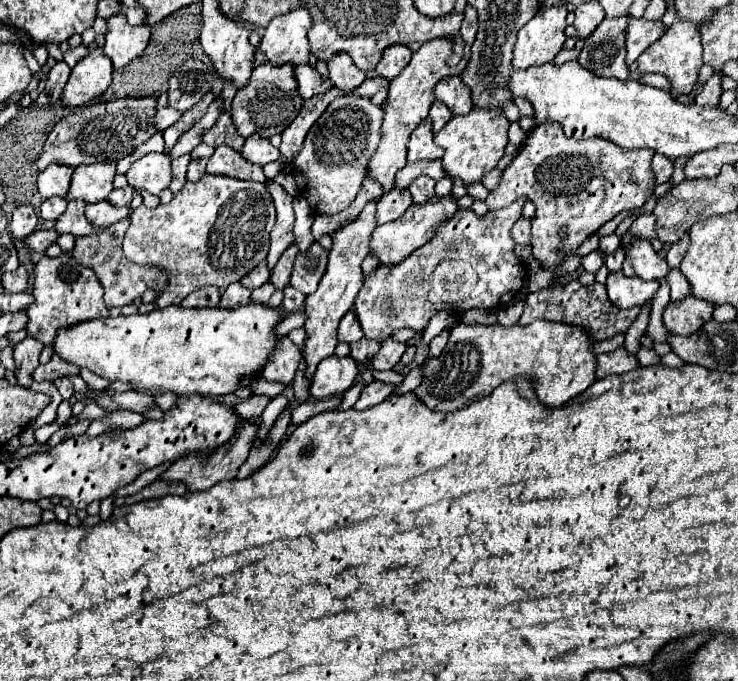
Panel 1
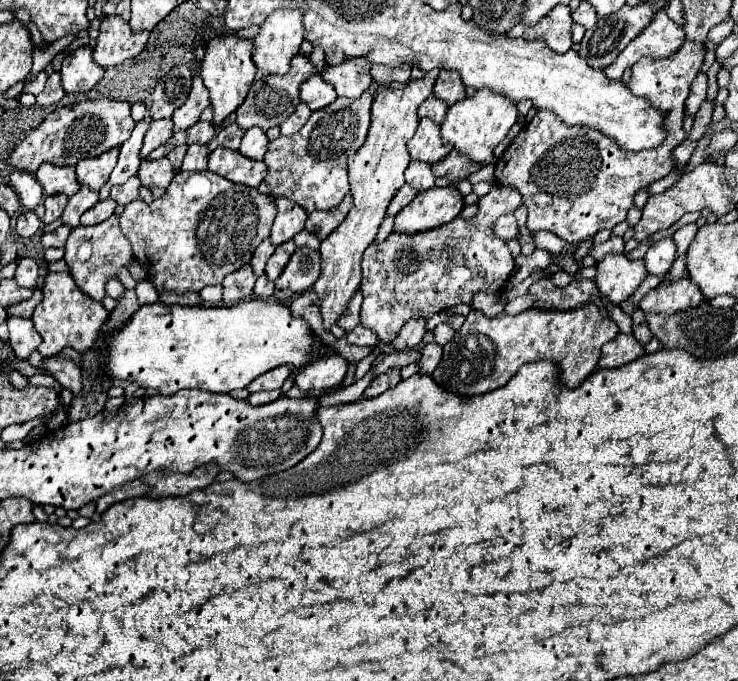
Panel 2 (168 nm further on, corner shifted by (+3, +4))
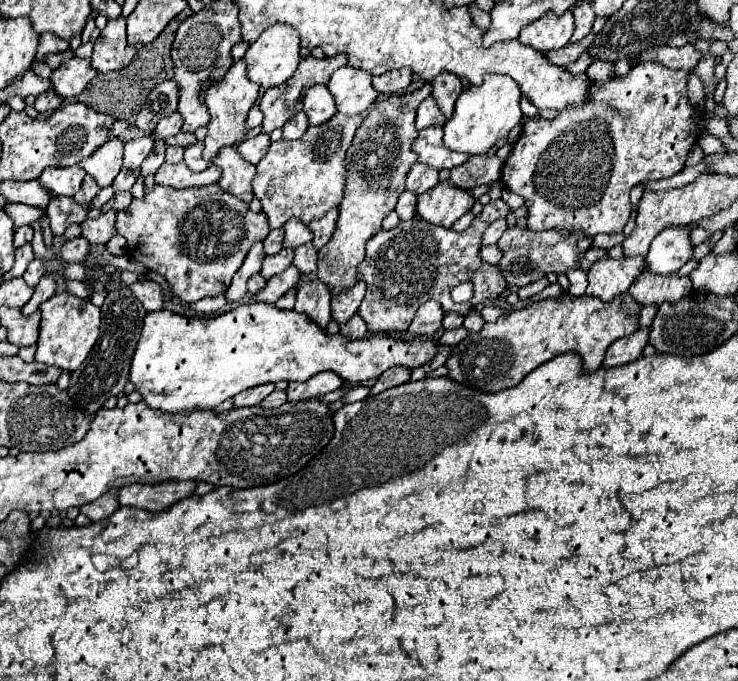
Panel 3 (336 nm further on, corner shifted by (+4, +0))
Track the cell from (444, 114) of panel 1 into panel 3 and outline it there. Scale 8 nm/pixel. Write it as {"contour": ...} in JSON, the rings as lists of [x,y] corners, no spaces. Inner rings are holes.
{"contour":[[[427,96],[419,108],[417,108],[417,130],[423,130],[423,128],[429,128],[429,126],[443,126],[445,124],[445,116],[441,114],[441,110],[437,108],[435,100],[431,96]]]}

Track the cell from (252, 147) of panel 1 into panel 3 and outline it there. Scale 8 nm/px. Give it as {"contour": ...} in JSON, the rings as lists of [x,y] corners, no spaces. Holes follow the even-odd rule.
{"contour":[[[259,134],[259,136],[255,136],[255,138],[247,138],[247,140],[243,140],[239,146],[237,146],[237,150],[241,152],[241,156],[247,160],[247,162],[251,162],[251,164],[259,164],[259,160],[267,154],[267,150],[269,150],[269,134]]]}

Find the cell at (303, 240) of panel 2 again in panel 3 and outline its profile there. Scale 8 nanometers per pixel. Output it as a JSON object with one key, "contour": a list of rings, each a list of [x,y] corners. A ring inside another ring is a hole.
{"contour":[[[305,244],[299,246],[295,250],[295,262],[293,262],[303,274],[313,272],[317,268],[317,250],[313,248],[313,244]]]}

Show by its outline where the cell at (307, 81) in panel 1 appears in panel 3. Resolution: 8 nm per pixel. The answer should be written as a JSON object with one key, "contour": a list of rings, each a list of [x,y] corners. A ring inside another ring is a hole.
{"contour":[[[317,84],[307,90],[303,100],[303,110],[307,112],[311,126],[325,124],[329,118],[333,118],[333,112],[337,112],[333,96],[325,84]]]}

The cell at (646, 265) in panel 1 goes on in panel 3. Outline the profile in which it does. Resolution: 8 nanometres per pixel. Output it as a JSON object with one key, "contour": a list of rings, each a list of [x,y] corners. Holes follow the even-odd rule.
{"contour":[[[671,226],[655,236],[645,262],[653,274],[673,274],[687,264],[691,256],[693,244],[689,230],[685,226]]]}

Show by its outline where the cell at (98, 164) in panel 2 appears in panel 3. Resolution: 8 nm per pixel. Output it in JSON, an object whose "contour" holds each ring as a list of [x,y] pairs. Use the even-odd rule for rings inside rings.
{"contour":[[[111,138],[109,142],[105,142],[101,148],[97,148],[89,158],[85,158],[79,166],[97,180],[97,184],[101,188],[111,186],[113,178],[119,174],[121,170],[121,162],[123,162],[123,142],[119,138]]]}

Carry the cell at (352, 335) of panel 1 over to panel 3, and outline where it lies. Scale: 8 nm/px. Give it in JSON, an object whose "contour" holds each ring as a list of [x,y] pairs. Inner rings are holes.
{"contour":[[[357,280],[355,286],[351,286],[349,290],[345,292],[339,292],[331,298],[331,312],[333,312],[333,318],[339,322],[339,324],[345,324],[357,310],[359,310],[359,304],[365,296],[365,282],[363,280]]]}

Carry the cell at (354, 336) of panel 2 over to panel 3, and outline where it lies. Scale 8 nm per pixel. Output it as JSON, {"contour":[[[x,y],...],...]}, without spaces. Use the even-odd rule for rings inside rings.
{"contour":[[[355,314],[353,318],[349,318],[349,322],[345,322],[345,326],[341,326],[339,332],[351,340],[357,340],[357,338],[363,338],[367,334],[367,326],[365,326],[363,318],[359,314]]]}

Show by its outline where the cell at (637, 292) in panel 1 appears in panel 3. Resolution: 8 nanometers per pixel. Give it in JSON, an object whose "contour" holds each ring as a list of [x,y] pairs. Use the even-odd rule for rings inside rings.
{"contour":[[[625,256],[619,260],[601,258],[587,272],[589,276],[587,294],[597,296],[603,302],[609,302],[617,294],[627,292],[635,278],[643,272],[643,268],[645,260],[641,256]]]}

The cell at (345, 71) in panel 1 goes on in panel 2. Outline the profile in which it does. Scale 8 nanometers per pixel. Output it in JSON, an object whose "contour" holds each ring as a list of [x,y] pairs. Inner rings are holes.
{"contour":[[[348,58],[342,64],[328,66],[322,72],[322,78],[334,84],[336,94],[344,98],[360,98],[372,84],[370,62],[366,58]]]}

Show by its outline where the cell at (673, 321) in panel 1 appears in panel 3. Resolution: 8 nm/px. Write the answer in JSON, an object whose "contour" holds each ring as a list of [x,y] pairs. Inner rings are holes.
{"contour":[[[645,268],[637,278],[637,282],[633,282],[633,286],[629,288],[629,294],[633,296],[633,300],[645,306],[645,304],[677,302],[691,290],[693,290],[693,284],[689,276],[679,276],[679,274],[657,276]]]}

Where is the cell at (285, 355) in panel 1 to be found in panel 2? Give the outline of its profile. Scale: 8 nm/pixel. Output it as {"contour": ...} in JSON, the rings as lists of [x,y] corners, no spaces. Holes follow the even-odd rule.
{"contour":[[[278,366],[274,370],[268,370],[266,374],[258,376],[250,386],[248,390],[250,392],[258,392],[258,390],[276,390],[276,388],[282,388],[284,380],[290,376],[290,366]]]}

